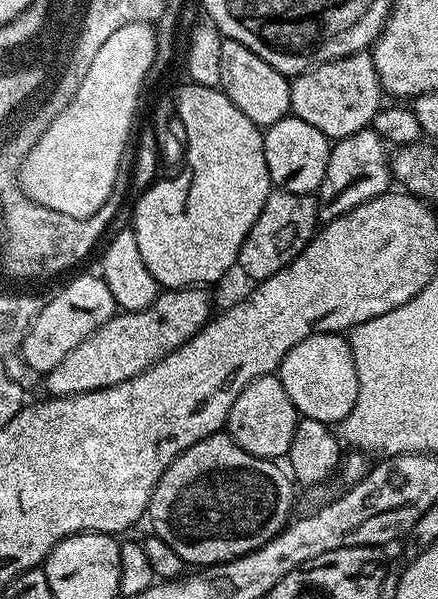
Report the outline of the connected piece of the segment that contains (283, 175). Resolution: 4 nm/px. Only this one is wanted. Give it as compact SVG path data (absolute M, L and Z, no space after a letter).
M291 114L265 129L262 141L264 162L268 162L270 182L275 189L301 196L317 193L320 182L324 182L324 170L328 170L331 141L316 126L308 126L308 122Z

